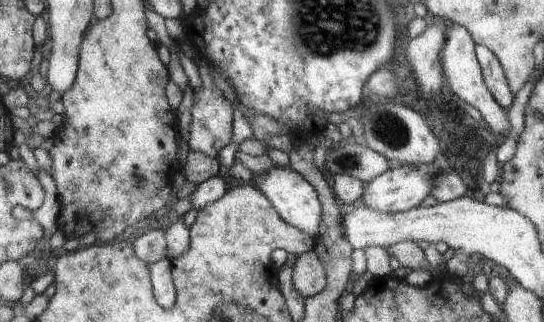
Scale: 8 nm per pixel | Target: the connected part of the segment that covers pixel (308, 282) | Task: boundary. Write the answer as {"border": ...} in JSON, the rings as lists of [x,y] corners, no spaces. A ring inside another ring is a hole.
{"border":[[[314,250],[296,256],[293,266],[293,284],[306,299],[327,288],[325,266]]]}

